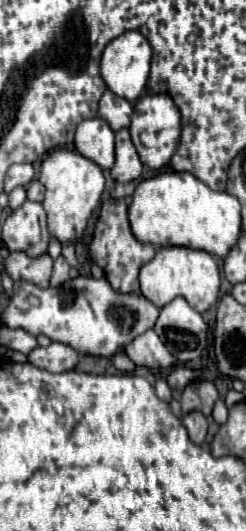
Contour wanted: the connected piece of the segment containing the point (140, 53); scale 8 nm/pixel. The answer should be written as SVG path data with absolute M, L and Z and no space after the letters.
M129 30L129 32L117 36L115 40L111 40L107 44L107 48L103 50L101 76L109 90L115 90L115 94L119 94L121 98L135 102L145 92L147 78L149 78L149 62L151 62L151 44L139 32Z

